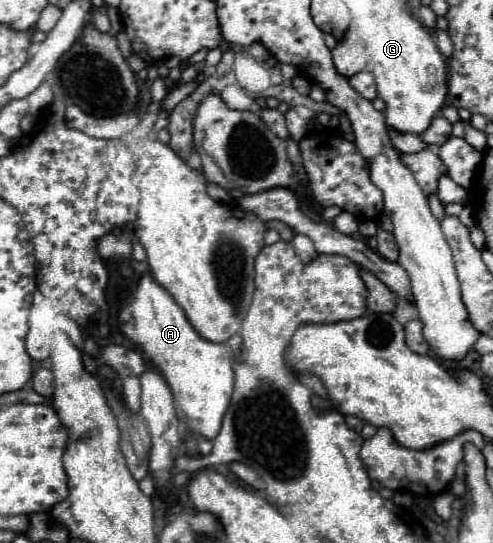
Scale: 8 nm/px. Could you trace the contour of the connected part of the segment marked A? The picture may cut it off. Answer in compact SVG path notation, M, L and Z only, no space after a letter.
M143 275L119 311L121 331L141 347L145 357L161 371L171 385L177 407L187 417L193 433L213 439L221 431L223 415L233 393L233 361L223 343L203 339L189 323L183 309L151 275Z

